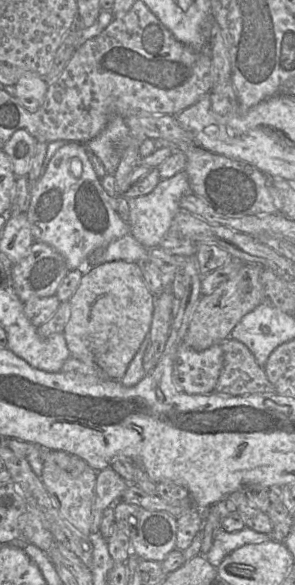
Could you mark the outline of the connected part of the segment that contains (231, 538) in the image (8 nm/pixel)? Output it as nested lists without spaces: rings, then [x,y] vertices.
[[[247,526],[235,532],[226,532],[220,529],[213,540],[211,549],[204,557],[217,569],[223,559],[237,548],[246,544],[263,543],[268,540],[272,540],[271,534],[256,532]]]

